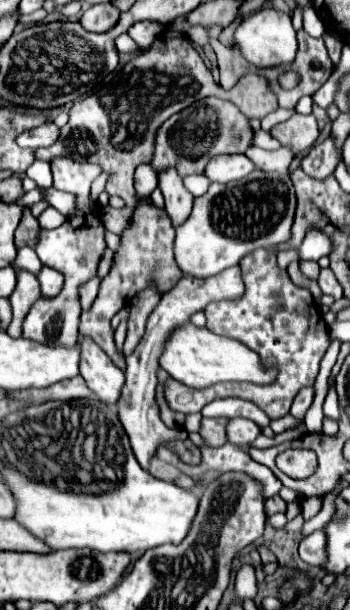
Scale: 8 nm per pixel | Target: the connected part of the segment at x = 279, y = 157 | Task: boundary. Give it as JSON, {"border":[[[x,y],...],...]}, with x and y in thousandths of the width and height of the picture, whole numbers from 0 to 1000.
{"border":[[[714,241],[703,248],[703,257],[726,264],[726,270],[749,280],[789,280],[789,284],[823,284],[823,274],[840,261],[829,241],[800,241],[789,248],[760,248],[743,241]]]}

